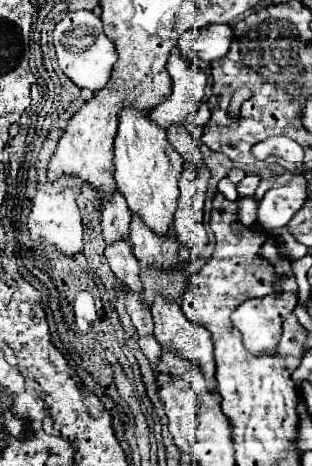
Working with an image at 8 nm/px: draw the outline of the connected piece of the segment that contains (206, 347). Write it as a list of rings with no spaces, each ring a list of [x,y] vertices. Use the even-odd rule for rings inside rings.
[[[158,296],[156,302],[150,306],[152,310],[152,318],[154,318],[154,338],[158,340],[158,344],[162,346],[162,350],[174,350],[174,354],[190,360],[192,364],[196,364],[196,368],[202,368],[202,374],[208,380],[214,380],[214,346],[212,346],[212,338],[210,332],[204,326],[194,324],[182,310],[178,304],[168,302],[164,296]]]

